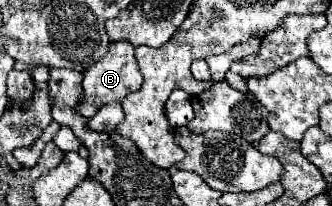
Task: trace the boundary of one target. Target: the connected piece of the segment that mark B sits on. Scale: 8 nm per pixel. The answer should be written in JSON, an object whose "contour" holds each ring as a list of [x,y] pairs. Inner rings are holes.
{"contour":[[[115,41],[109,45],[109,51],[83,73],[83,97],[79,99],[75,111],[81,113],[83,117],[91,119],[103,107],[105,103],[111,101],[121,101],[125,95],[139,91],[143,83],[143,75],[139,71],[137,59],[135,59],[135,47],[129,41]]]}

